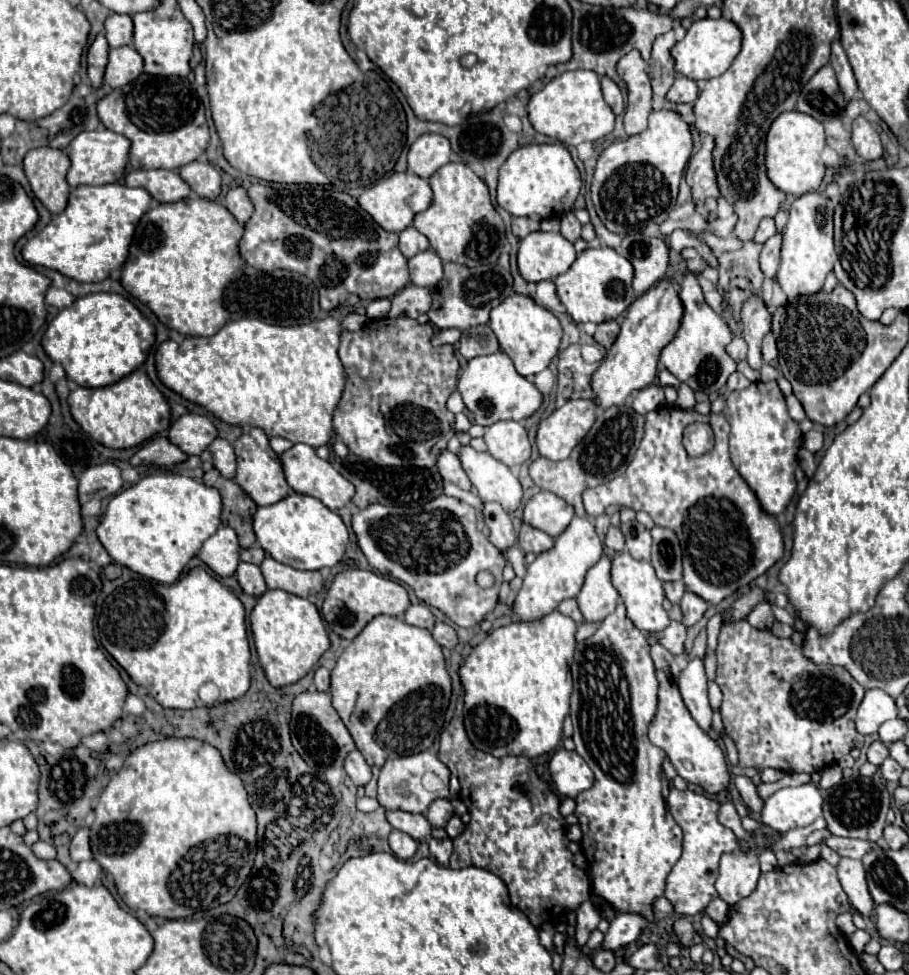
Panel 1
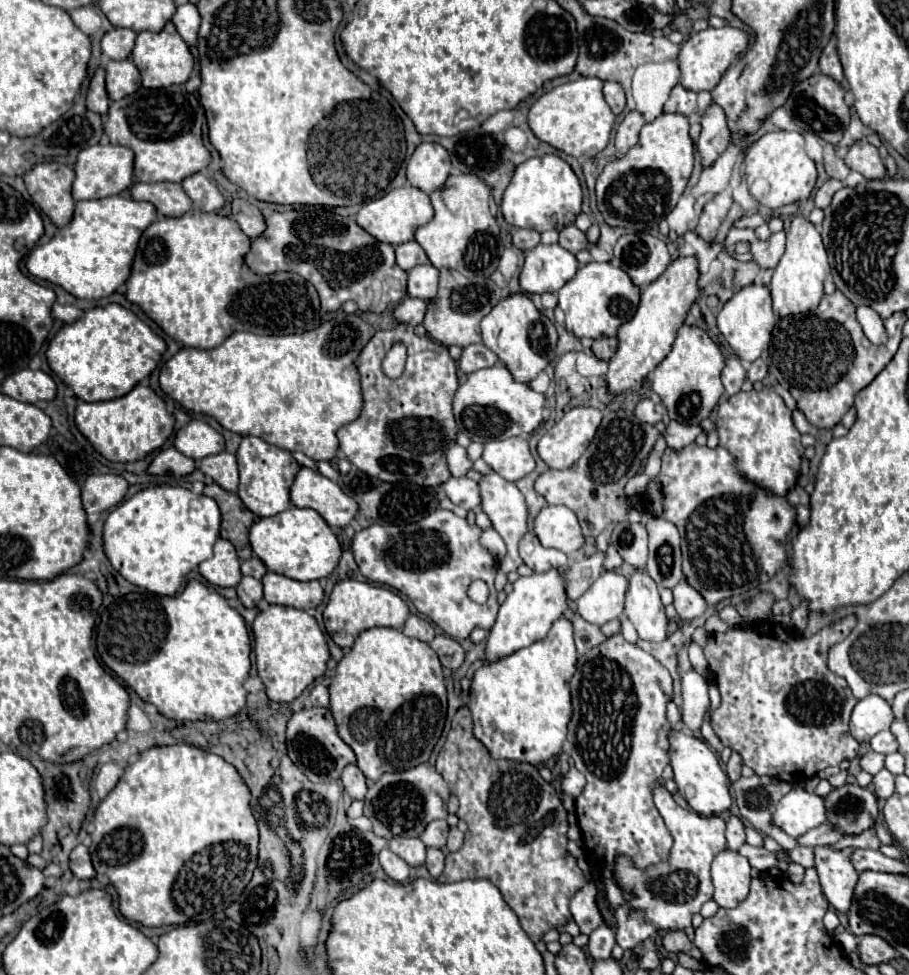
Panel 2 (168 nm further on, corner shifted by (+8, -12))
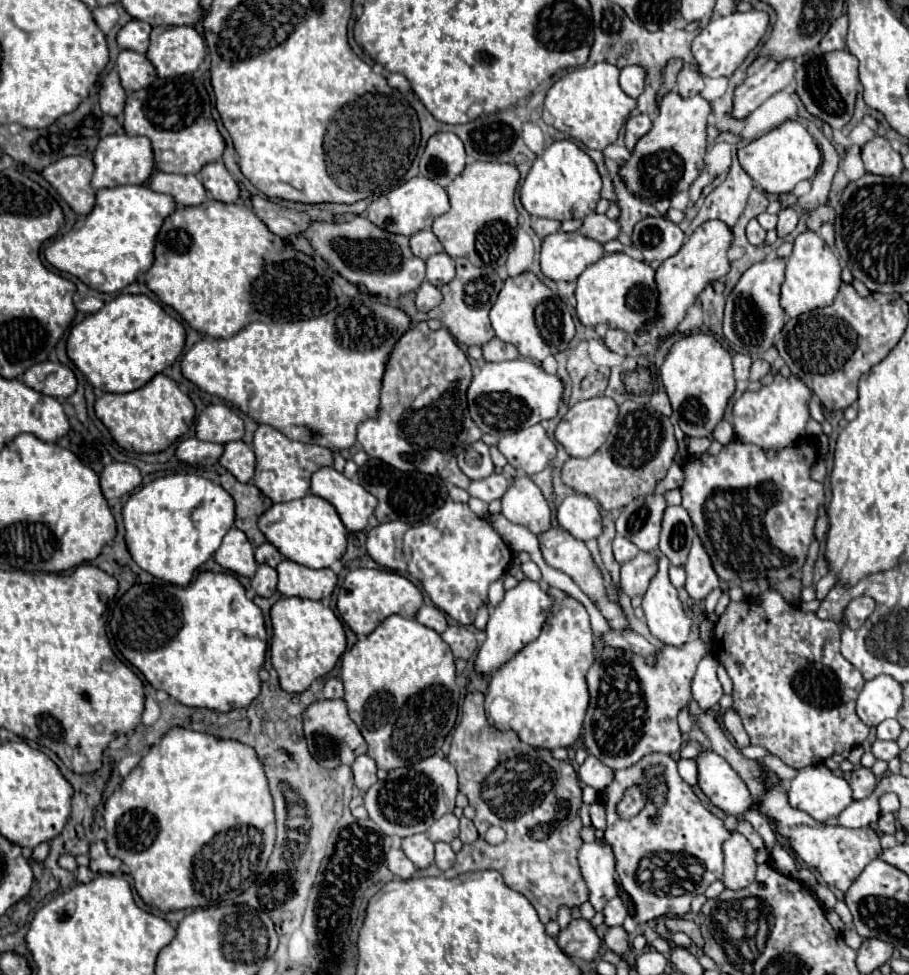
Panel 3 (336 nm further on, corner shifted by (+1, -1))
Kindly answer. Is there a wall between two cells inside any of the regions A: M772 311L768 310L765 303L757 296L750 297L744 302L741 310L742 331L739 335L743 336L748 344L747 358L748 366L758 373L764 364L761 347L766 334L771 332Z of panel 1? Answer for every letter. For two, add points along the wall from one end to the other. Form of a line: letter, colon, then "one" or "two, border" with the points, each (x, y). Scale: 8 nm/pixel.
A: one

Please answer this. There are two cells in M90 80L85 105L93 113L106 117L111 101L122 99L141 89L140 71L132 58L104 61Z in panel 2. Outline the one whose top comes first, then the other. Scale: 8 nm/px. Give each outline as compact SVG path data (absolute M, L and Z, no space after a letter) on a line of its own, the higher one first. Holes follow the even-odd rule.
M132 58L104 61L105 84L111 101L122 99L141 89L140 71Z
M101 65L101 67L99 67L95 73L96 74L90 80L85 105L86 108L93 113L99 113L99 115L106 117L111 100L108 98L106 89L106 73L104 65Z

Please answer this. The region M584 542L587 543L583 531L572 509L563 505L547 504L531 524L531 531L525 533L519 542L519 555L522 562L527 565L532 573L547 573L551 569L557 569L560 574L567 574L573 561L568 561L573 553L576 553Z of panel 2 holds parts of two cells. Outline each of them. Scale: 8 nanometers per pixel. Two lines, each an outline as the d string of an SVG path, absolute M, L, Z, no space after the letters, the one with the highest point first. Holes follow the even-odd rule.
M563 505L544 506L533 520L531 531L542 546L559 549L571 556L587 543L576 513Z
M532 531L525 533L519 542L519 555L532 573L547 573L553 568L557 569L560 574L566 575L573 563L573 561L568 561L571 555L559 549L542 546Z

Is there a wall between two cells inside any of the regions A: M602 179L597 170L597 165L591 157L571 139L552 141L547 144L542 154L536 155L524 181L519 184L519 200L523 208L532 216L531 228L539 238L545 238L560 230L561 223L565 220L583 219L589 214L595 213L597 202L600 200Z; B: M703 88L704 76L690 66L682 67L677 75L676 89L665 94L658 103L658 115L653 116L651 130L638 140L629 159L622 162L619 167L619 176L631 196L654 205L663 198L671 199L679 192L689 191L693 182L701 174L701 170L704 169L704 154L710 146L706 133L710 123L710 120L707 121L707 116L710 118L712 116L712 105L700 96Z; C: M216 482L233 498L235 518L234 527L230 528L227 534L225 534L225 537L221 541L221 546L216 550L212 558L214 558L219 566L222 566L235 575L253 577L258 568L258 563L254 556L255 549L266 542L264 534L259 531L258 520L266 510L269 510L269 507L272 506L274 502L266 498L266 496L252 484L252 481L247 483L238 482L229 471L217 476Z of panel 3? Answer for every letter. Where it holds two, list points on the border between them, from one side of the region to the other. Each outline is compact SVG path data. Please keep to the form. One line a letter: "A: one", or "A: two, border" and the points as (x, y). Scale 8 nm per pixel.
A: two, border (532, 219), (534, 217), (546, 217), (556, 219), (559, 222)
B: two, border (675, 89), (682, 97), (699, 94)
C: two, border (233, 527), (240, 529), (246, 535), (254, 549)

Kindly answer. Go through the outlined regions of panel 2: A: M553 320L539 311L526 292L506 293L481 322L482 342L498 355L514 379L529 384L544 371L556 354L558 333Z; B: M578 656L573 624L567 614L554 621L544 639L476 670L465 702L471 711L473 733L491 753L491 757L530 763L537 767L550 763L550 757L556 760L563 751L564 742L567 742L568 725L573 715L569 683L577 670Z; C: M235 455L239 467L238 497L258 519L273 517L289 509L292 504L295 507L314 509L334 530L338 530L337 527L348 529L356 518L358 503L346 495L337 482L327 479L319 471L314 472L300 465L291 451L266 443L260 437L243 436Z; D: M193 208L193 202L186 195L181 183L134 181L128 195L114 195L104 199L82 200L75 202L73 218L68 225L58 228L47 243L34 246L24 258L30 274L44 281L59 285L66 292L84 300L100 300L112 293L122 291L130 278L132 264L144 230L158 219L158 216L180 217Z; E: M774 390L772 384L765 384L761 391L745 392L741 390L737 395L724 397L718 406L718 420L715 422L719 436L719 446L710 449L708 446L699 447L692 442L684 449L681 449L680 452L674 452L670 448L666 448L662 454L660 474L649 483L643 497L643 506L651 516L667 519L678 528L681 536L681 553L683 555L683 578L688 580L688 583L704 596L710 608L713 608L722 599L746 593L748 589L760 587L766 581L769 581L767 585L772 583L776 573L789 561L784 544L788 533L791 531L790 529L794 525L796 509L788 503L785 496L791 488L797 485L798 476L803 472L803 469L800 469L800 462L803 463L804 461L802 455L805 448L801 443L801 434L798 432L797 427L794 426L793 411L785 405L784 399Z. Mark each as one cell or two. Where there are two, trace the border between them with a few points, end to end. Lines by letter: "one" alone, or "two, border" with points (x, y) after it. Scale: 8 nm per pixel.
A: one
B: one
C: two, border (303, 466), (295, 474), (290, 486), (290, 500), (293, 503)
D: two, border (128, 195), (136, 200), (149, 202), (160, 214)
E: two, border (718, 446), (725, 448), (734, 457), (736, 467), (742, 475), (760, 487), (784, 496)

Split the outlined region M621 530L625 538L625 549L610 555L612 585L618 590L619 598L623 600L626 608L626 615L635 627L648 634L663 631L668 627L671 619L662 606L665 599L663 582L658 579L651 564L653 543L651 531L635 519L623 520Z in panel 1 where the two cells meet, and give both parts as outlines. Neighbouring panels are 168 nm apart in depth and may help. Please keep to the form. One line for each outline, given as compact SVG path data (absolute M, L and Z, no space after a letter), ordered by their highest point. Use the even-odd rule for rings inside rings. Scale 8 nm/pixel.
M635 519L621 522L622 534L625 538L625 549L638 561L651 562L652 535L649 529Z
M626 549L612 553L610 560L612 585L618 590L619 598L624 602L626 615L630 621L635 627L648 634L666 629L671 619L668 618L668 612L662 606L665 599L663 582L656 576L651 562L633 559Z

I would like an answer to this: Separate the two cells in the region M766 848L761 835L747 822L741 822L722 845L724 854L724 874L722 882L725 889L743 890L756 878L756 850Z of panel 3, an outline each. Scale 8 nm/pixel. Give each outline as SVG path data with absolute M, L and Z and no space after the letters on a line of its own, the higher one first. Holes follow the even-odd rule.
M741 822L740 825L738 825L737 831L747 838L750 846L753 846L753 849L763 850L766 848L766 842L761 838L761 835L747 822Z
M738 831L733 832L722 845L724 854L724 874L722 882L725 889L743 890L756 878L756 850Z

